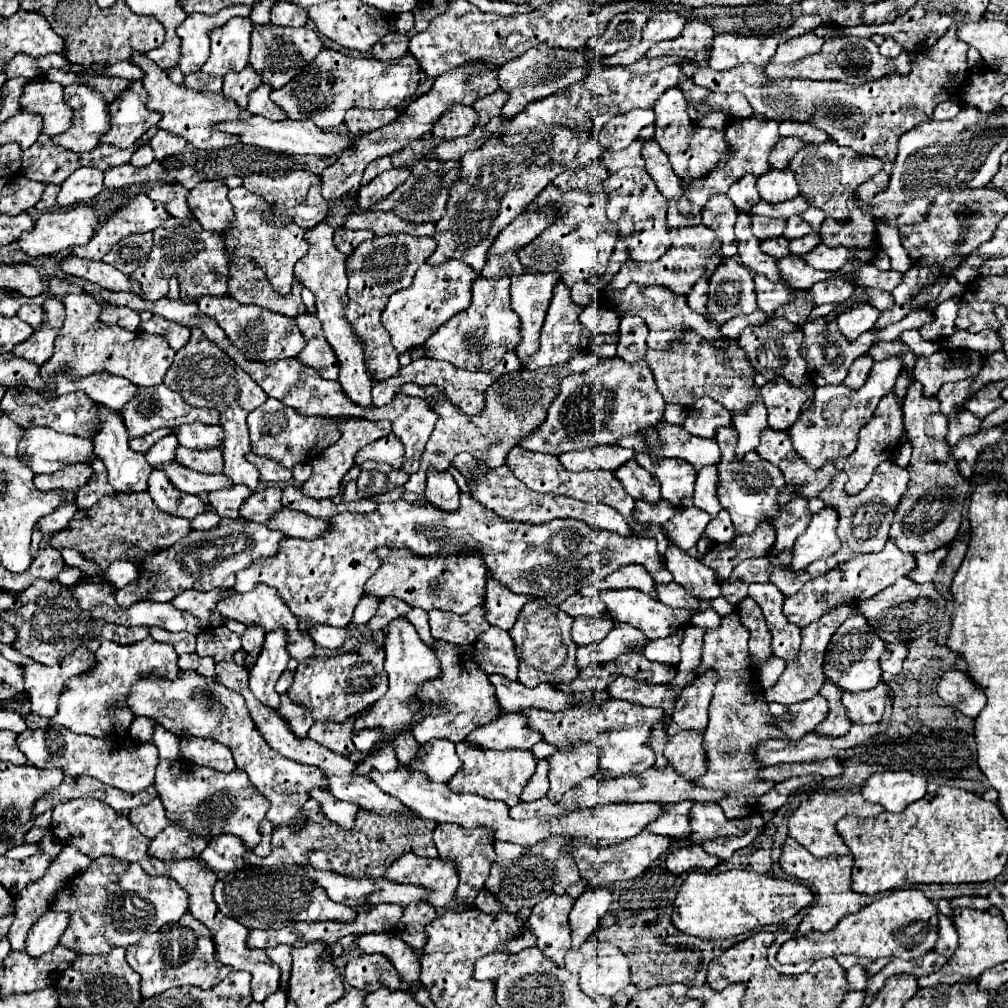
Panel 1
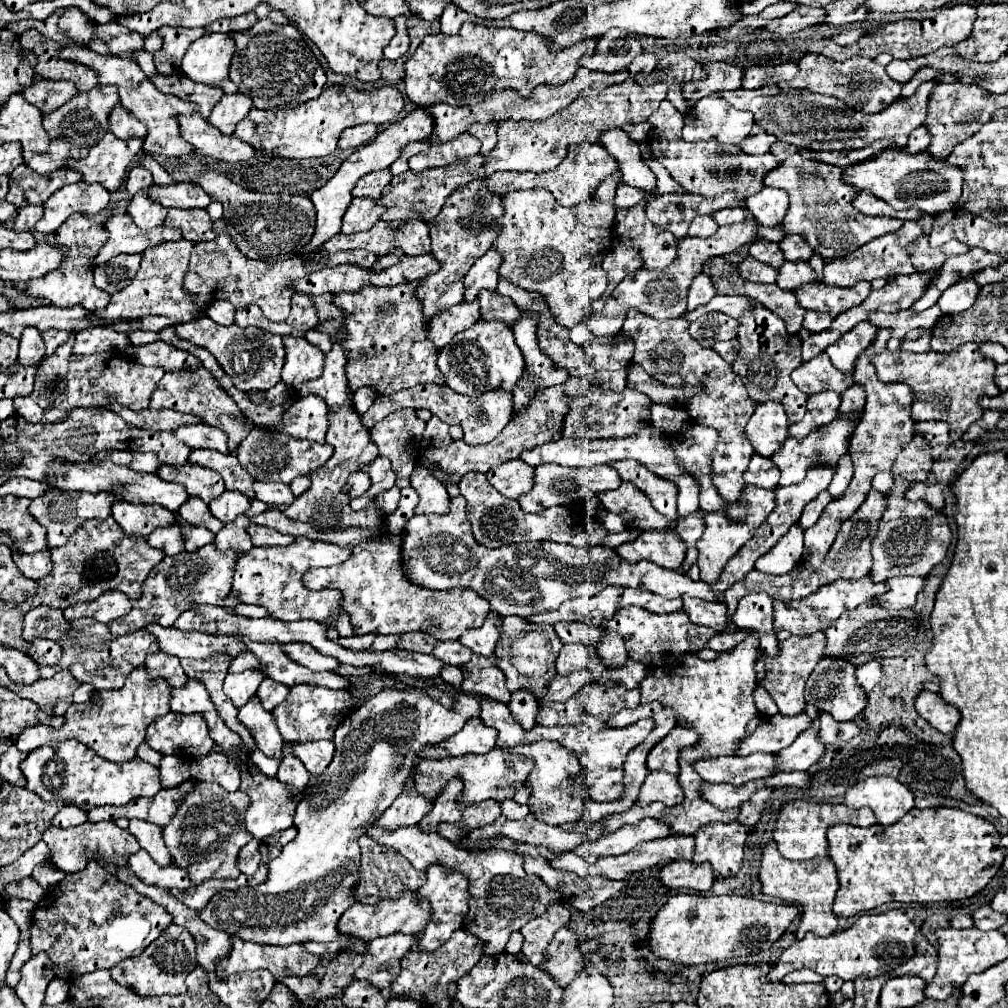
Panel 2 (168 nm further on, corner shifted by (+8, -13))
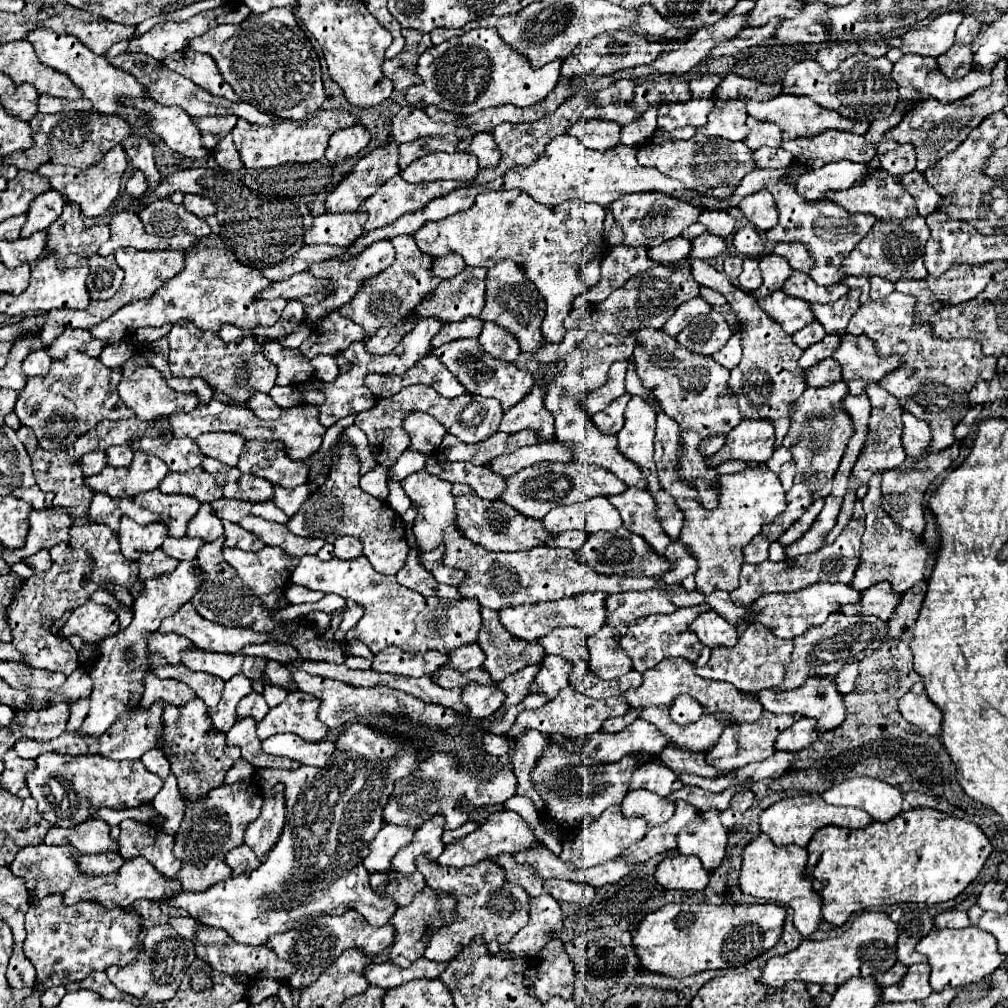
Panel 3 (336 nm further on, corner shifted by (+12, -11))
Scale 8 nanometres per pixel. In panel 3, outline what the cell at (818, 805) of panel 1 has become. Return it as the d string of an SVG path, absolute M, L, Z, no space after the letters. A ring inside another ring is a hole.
M809 795L781 799L781 801L773 803L771 807L767 807L761 813L761 817L759 817L761 831L767 833L777 847L785 847L785 845L807 847L807 843L811 841L815 831L825 827L825 825L837 825L837 827L847 827L847 829L861 829L861 827L867 827L871 821L873 819L869 817L869 813L865 813L865 811L861 811L859 808L827 805L821 797L809 797Z

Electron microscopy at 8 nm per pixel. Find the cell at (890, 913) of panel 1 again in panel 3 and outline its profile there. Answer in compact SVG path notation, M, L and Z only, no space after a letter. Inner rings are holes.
M883 911L861 913L853 925L839 937L813 941L803 939L801 945L785 955L771 957L762 970L759 981L769 987L781 987L785 981L799 979L811 983L843 985L851 977L869 977L879 971L889 971L897 963L897 923Z

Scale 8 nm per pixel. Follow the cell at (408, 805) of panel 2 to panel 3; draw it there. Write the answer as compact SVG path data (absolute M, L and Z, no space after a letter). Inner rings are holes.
M385 823L373 841L369 841L369 855L365 857L363 865L367 871L387 871L391 867L391 859L395 853L413 839L415 829L409 829L405 825L393 825Z

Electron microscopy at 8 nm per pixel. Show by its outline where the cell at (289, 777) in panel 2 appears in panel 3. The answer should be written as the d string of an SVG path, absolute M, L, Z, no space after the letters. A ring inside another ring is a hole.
M285 789L275 793L273 797L263 799L261 815L245 831L245 845L249 845L263 861L265 855L277 843L283 825L285 825Z

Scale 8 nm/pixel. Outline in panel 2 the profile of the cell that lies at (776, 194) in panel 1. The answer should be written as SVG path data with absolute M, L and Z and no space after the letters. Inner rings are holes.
M763 187L757 195L745 199L745 207L751 211L757 223L761 223L763 227L775 227L785 217L785 211L789 207L789 197L781 189Z

